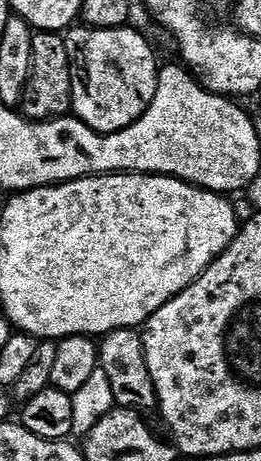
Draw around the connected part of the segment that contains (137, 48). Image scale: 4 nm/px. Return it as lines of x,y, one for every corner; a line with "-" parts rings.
76,26
64,36
66,54
70,58
70,78
72,79
72,111
71,115
90,126
96,132
105,134
121,132
129,128
154,102
154,94
158,86
158,74
161,65
156,64
156,52
152,44
132,26
102,30
101,28
85,28

